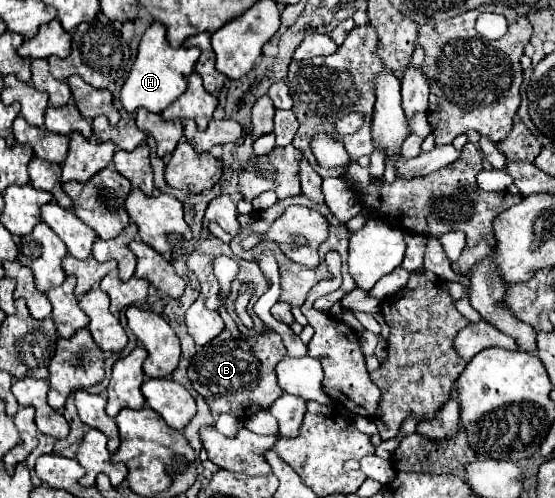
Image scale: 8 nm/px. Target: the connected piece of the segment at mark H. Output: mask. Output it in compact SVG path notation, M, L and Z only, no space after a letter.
M152 23L146 33L142 35L138 57L134 61L134 67L120 91L120 103L128 113L136 113L138 109L148 109L150 113L162 113L174 99L178 99L186 91L188 75L194 71L194 65L200 57L198 47L190 49L172 49L166 41L166 29L162 23Z

